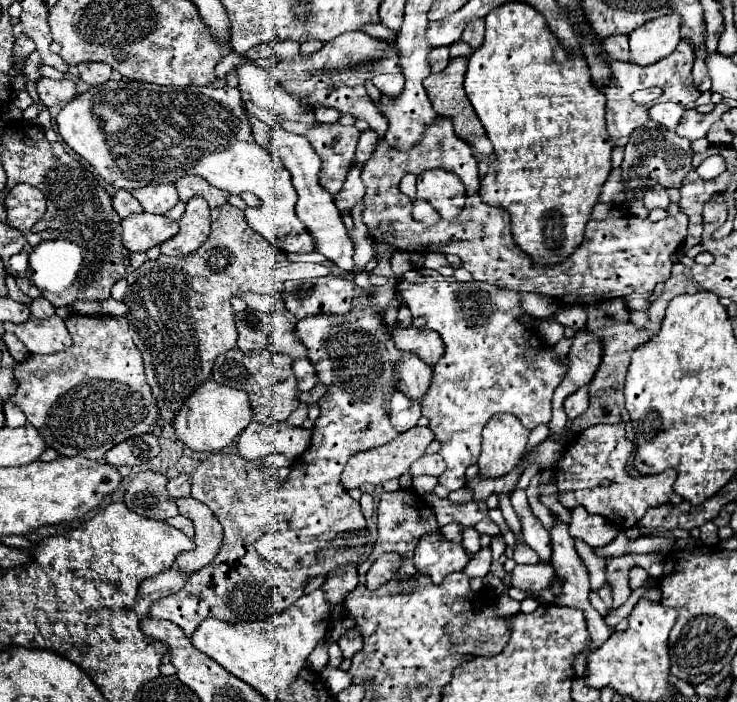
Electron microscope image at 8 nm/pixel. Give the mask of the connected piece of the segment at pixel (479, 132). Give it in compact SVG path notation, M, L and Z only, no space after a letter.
M451 58L447 68L439 74L431 74L423 80L423 86L427 90L427 96L433 104L433 110L441 116L447 116L451 122L453 122L453 128L455 128L455 134L465 140L473 150L481 152L481 154L491 154L493 148L491 148L491 142L487 138L487 132L483 128L483 124L479 122L473 106L463 90L463 76L465 76L465 66L467 66L467 58Z

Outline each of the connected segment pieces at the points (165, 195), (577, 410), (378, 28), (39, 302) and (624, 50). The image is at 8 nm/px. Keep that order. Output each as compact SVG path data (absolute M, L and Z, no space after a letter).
M157 184L157 186L145 186L131 192L145 212L153 214L165 214L169 208L173 208L179 202L179 194L175 184Z
M583 386L581 390L577 390L577 392L569 394L569 396L565 398L565 404L563 404L563 408L565 408L565 412L567 412L567 418L569 418L569 420L575 420L577 416L581 416L581 414L587 410L587 406L589 406L587 386Z
M367 24L363 30L367 32L373 38L379 38L380 40L387 40L387 42L395 42L397 32L387 28L386 26L379 24Z
M37 298L35 302L31 302L31 304L29 304L29 310L31 310L31 314L33 314L35 318L39 318L39 320L45 320L45 318L55 316L55 306L53 306L51 302L47 302L45 298Z
M615 34L615 36L609 36L609 38L603 38L603 42L605 42L605 52L613 60L629 60L629 42L627 42L627 36Z

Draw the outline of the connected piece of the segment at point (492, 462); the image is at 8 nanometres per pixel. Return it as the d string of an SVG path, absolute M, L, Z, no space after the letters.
M495 414L487 426L483 428L483 446L481 446L481 456L479 456L479 476L481 478L497 478L497 476L505 476L507 472L511 472L519 458L525 454L527 448L527 440L529 440L531 430L527 430L525 426L521 426L521 420L513 414Z

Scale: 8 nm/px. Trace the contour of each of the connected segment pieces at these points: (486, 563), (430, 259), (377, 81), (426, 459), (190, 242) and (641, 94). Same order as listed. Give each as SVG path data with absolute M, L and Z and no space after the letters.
M481 548L475 554L475 558L469 560L469 564L465 566L463 574L467 578L483 578L489 572L489 566L491 566L491 550L489 548Z
M434 252L426 254L423 266L435 270L445 277L454 274L453 268L448 264L446 256L443 254Z
M379 74L373 78L373 86L387 98L397 98L403 92L403 74Z
M425 454L421 456L419 460L415 460L409 468L409 474L415 478L415 476L421 476L421 474L427 474L427 476L441 476L445 472L445 460L439 456L439 454Z
M191 198L187 202L185 214L179 220L181 230L167 242L159 244L161 252L167 256L183 256L183 254L195 252L211 232L209 224L211 224L211 218L209 218L207 202L203 198Z
M647 88L647 90L639 90L637 94L633 94L633 102L635 102L635 104L639 104L639 106L643 106L643 104L651 104L651 102L655 102L661 94L663 94L663 90L661 90L661 88Z

